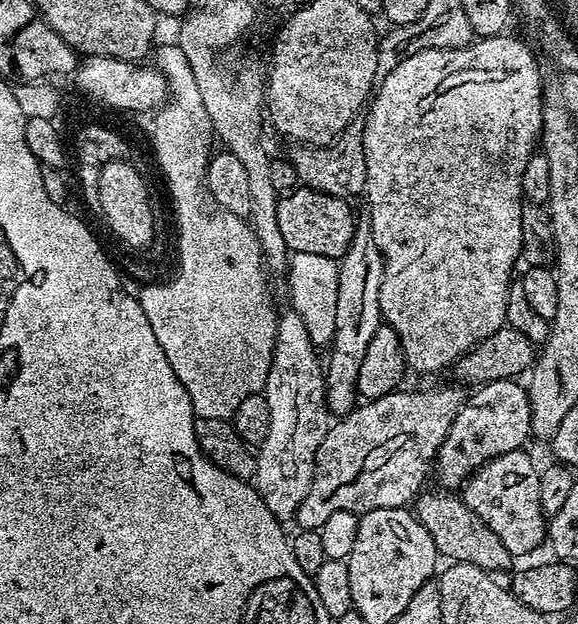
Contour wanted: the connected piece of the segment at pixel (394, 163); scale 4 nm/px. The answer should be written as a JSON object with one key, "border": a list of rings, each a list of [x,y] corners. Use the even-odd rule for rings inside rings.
{"border":[[[511,34],[490,35],[487,37],[477,38],[466,47],[449,47],[446,51],[438,49],[426,49],[425,51],[413,51],[401,58],[400,62],[387,72],[379,80],[378,86],[374,91],[374,98],[371,100],[370,106],[367,108],[366,116],[368,120],[364,123],[364,148],[362,154],[366,161],[366,185],[364,191],[368,195],[368,215],[366,222],[372,227],[372,236],[378,245],[378,249],[384,255],[384,280],[382,281],[382,289],[380,290],[380,314],[383,322],[387,326],[393,327],[398,333],[400,344],[404,349],[404,357],[409,368],[412,367],[416,371],[440,371],[443,367],[451,368],[456,360],[468,354],[477,343],[483,343],[493,335],[499,327],[505,326],[505,315],[507,313],[508,294],[512,279],[512,266],[515,265],[516,259],[522,255],[522,221],[520,213],[522,210],[522,194],[520,181],[523,177],[524,167],[530,155],[537,150],[538,140],[540,138],[540,128],[542,127],[542,113],[544,112],[545,100],[540,100],[540,67],[536,64],[536,59],[532,56],[527,45],[520,39],[511,39]]]}

